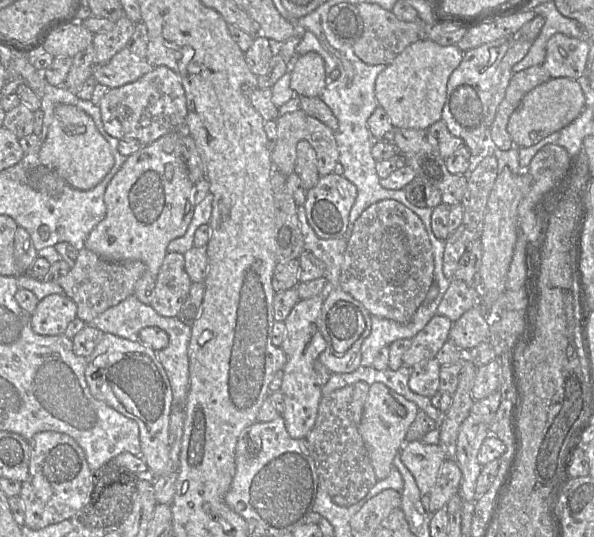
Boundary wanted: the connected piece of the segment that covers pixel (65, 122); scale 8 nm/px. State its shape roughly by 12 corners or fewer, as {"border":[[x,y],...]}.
{"border":[[58,104],[38,160],[72,188],[114,165],[93,119]]}

